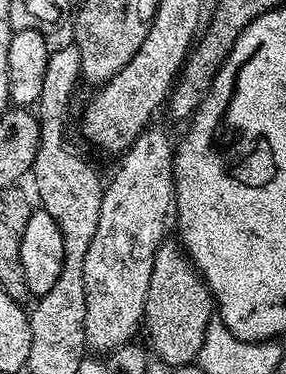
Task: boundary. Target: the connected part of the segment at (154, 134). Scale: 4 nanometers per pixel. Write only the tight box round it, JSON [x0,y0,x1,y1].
[84,126,175,354]

